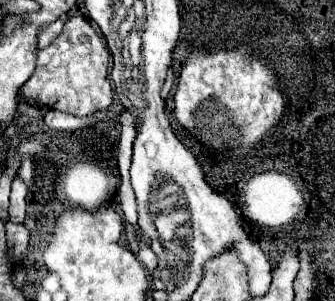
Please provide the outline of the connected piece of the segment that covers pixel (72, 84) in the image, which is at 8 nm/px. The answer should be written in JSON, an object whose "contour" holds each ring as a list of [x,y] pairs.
{"contour":[[[68,17],[64,31],[50,47],[38,49],[38,65],[34,75],[20,89],[22,97],[34,97],[50,109],[68,111],[76,117],[94,115],[112,103],[110,83],[112,55],[106,43],[96,35],[84,17]]]}

